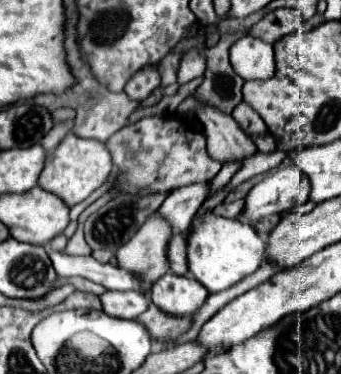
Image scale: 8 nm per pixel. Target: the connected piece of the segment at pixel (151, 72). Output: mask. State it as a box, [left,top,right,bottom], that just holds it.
[123,67,161,101]

